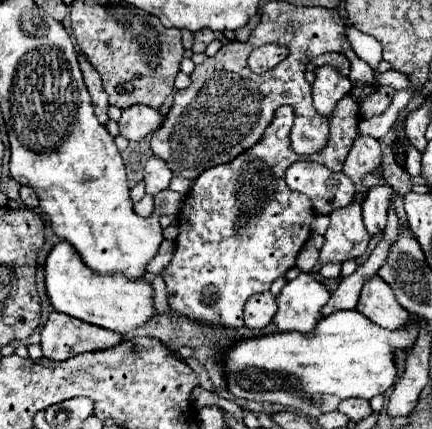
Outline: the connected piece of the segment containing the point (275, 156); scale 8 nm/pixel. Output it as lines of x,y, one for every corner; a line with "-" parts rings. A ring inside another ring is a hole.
281,106
253,148
223,166
205,170
185,196
177,218
179,236
175,240
175,254
171,264
161,272
167,284
169,304
179,314
203,324
239,328
243,326
243,304
249,296
267,292
277,278
285,276
287,270
295,266
301,246
311,236
311,222
315,216
311,200
305,194
289,190
285,184
285,170
301,160
289,144
293,118
295,112
289,106

